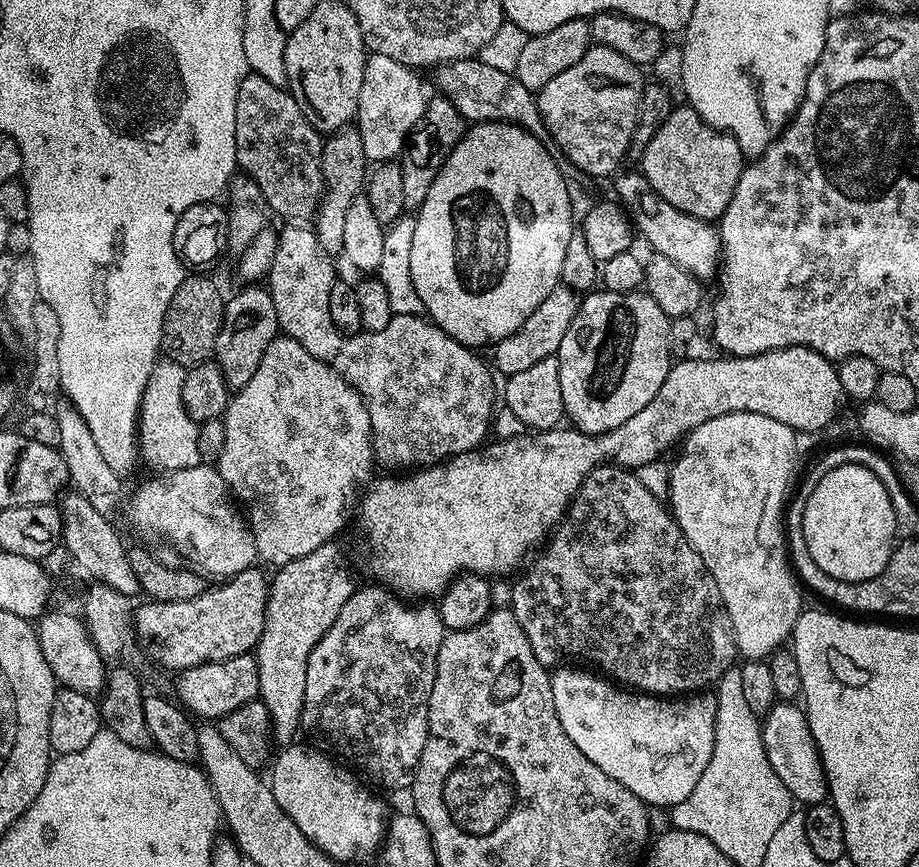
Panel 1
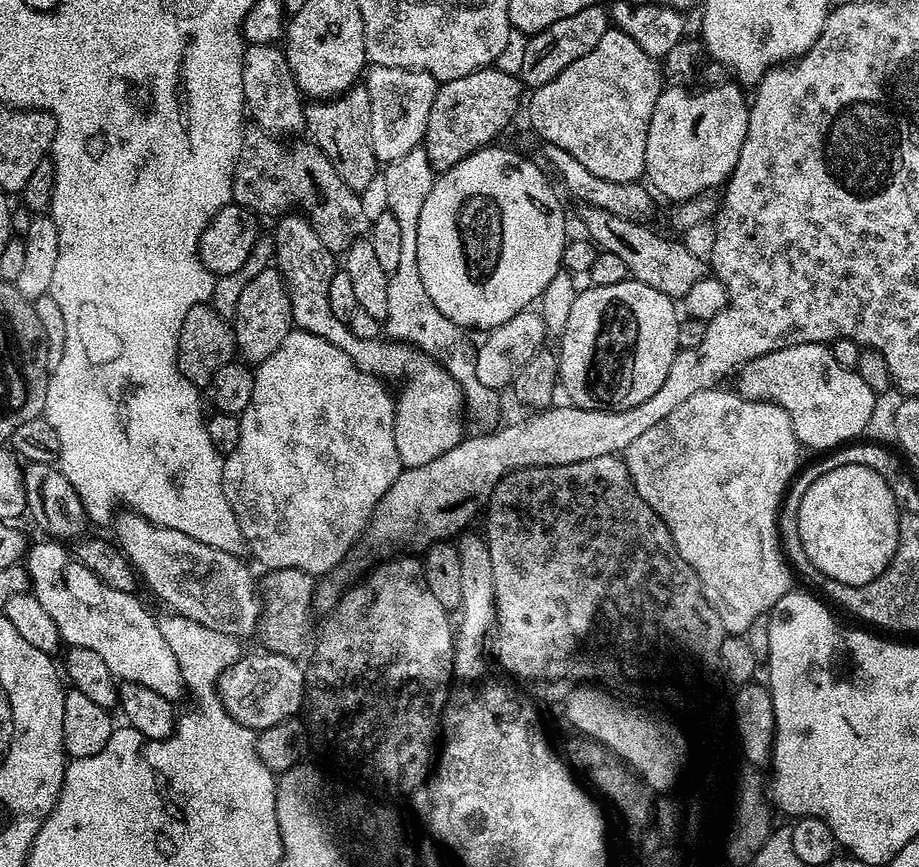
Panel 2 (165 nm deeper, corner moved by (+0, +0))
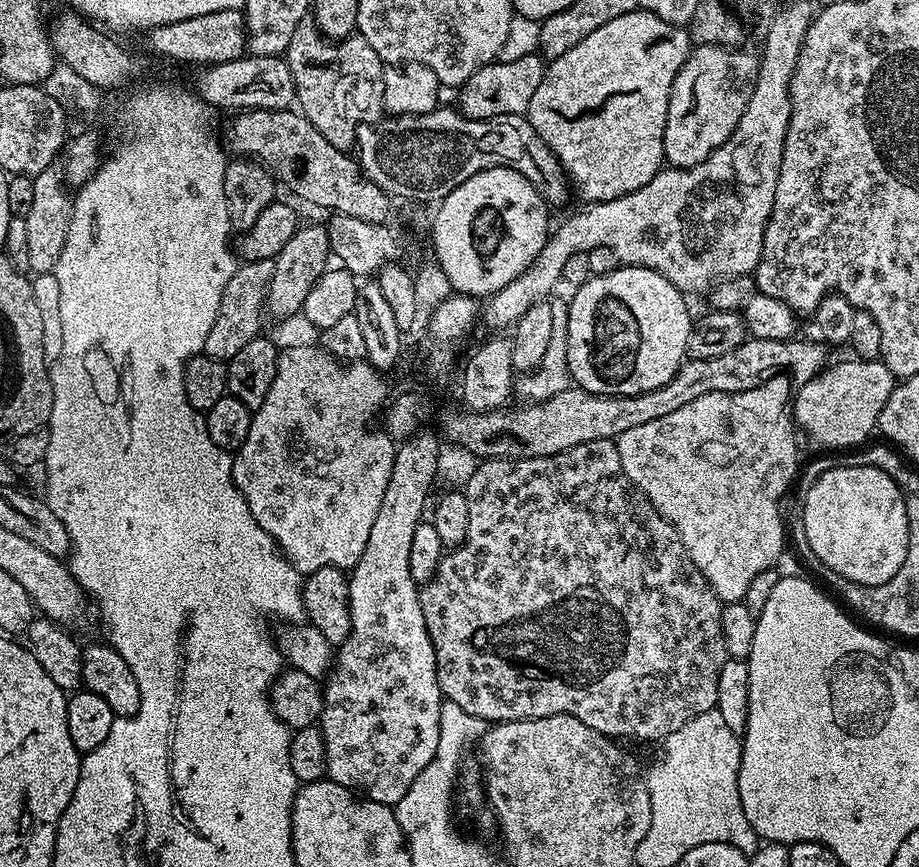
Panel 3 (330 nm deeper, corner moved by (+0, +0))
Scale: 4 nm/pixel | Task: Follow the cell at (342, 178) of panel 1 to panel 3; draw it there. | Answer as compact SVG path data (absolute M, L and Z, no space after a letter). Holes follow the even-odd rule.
M306 18L298 22L294 30L294 38L290 38L290 46L286 53L290 66L290 74L296 87L295 103L304 117L317 130L322 130L322 138L330 142L338 150L348 152L356 147L356 132L365 126L371 126L385 115L384 111L384 61L374 54L374 46L366 42L359 34L347 36L345 40L330 40L318 30L315 20Z

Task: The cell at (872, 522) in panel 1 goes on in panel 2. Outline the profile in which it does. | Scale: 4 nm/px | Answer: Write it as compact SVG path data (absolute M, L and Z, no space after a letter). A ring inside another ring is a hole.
M864 464L841 466L838 470L827 471L826 474L814 478L814 482L810 482L810 490L802 494L802 502L798 506L798 534L802 538L802 550L806 550L806 558L810 558L810 562L821 577L829 576L834 578L834 582L846 582L846 586L862 586L866 582L874 582L874 578L878 578L890 566L896 547L900 545L901 515L902 512L896 506L894 494L890 492L886 481L875 470L867 468Z

